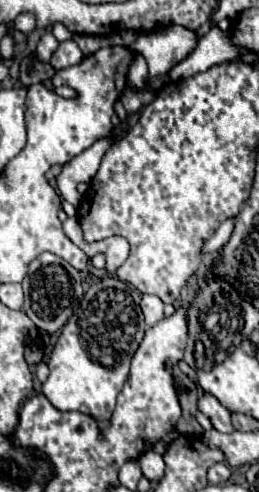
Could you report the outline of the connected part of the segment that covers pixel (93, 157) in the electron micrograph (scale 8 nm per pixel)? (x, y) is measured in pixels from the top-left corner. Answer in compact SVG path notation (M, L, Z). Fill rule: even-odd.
M123 120L119 126L115 126L105 138L99 138L97 142L93 142L93 146L89 146L89 150L83 150L77 158L69 160L61 174L57 176L57 190L61 192L63 200L71 202L76 208L83 200L82 195L77 190L79 182L91 182L91 178L97 174L99 164L103 154L121 138L125 138L125 134L129 132L129 120Z

